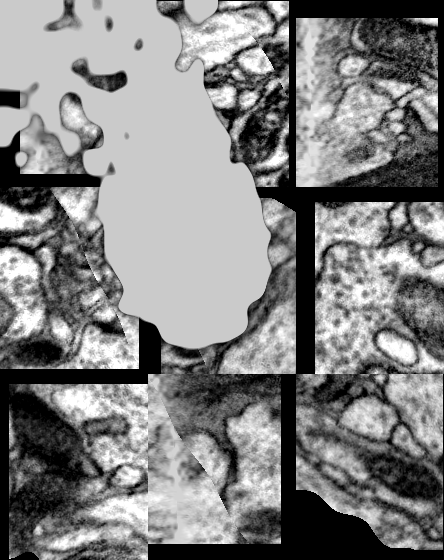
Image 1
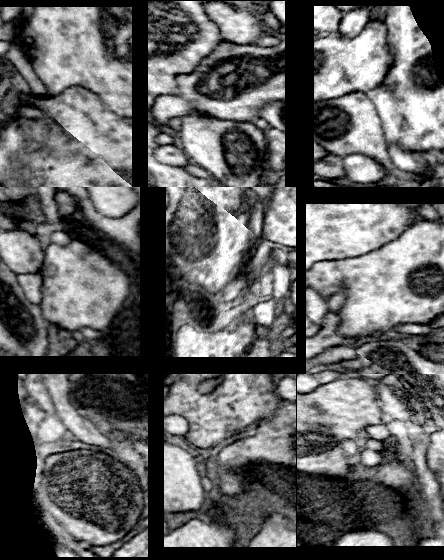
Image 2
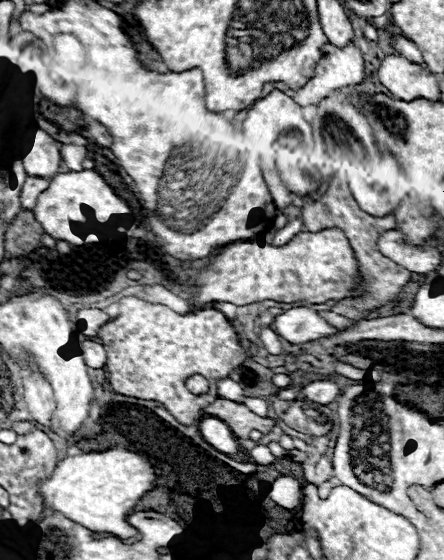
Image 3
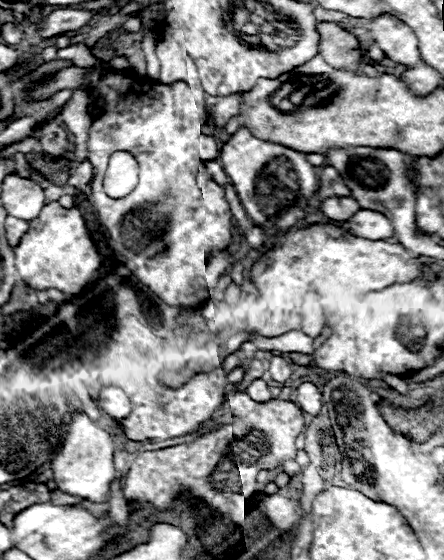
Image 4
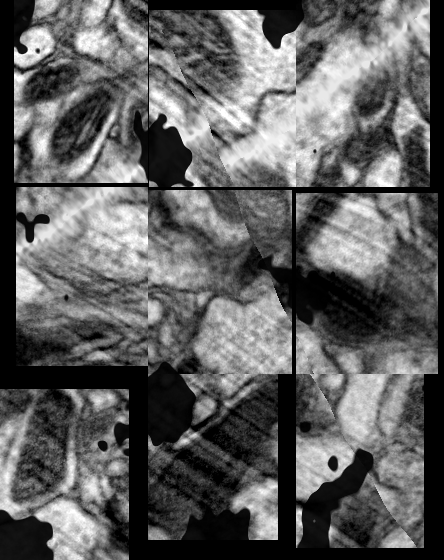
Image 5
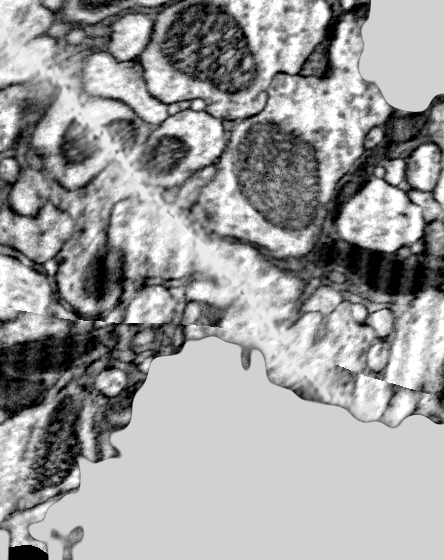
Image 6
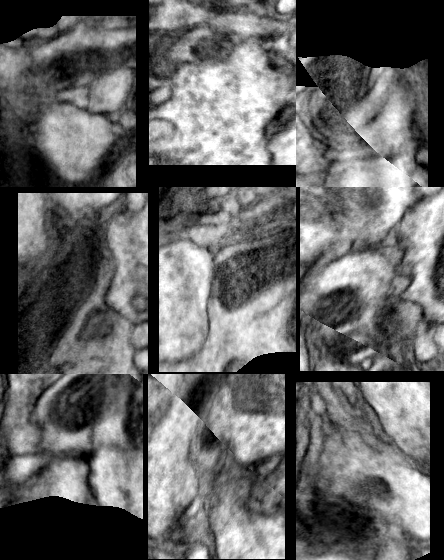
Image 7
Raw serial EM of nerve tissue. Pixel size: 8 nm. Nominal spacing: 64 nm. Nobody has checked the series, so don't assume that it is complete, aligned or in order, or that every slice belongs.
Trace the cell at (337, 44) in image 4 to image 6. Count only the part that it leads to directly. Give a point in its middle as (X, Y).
(130, 32)

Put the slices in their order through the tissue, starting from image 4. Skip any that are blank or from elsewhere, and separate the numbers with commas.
4, 2, 1, 7, 5, 3, 6

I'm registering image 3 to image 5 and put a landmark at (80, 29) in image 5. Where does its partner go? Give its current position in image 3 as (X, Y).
(354, 57)

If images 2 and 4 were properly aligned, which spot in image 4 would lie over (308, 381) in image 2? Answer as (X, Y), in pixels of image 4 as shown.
(262, 391)

